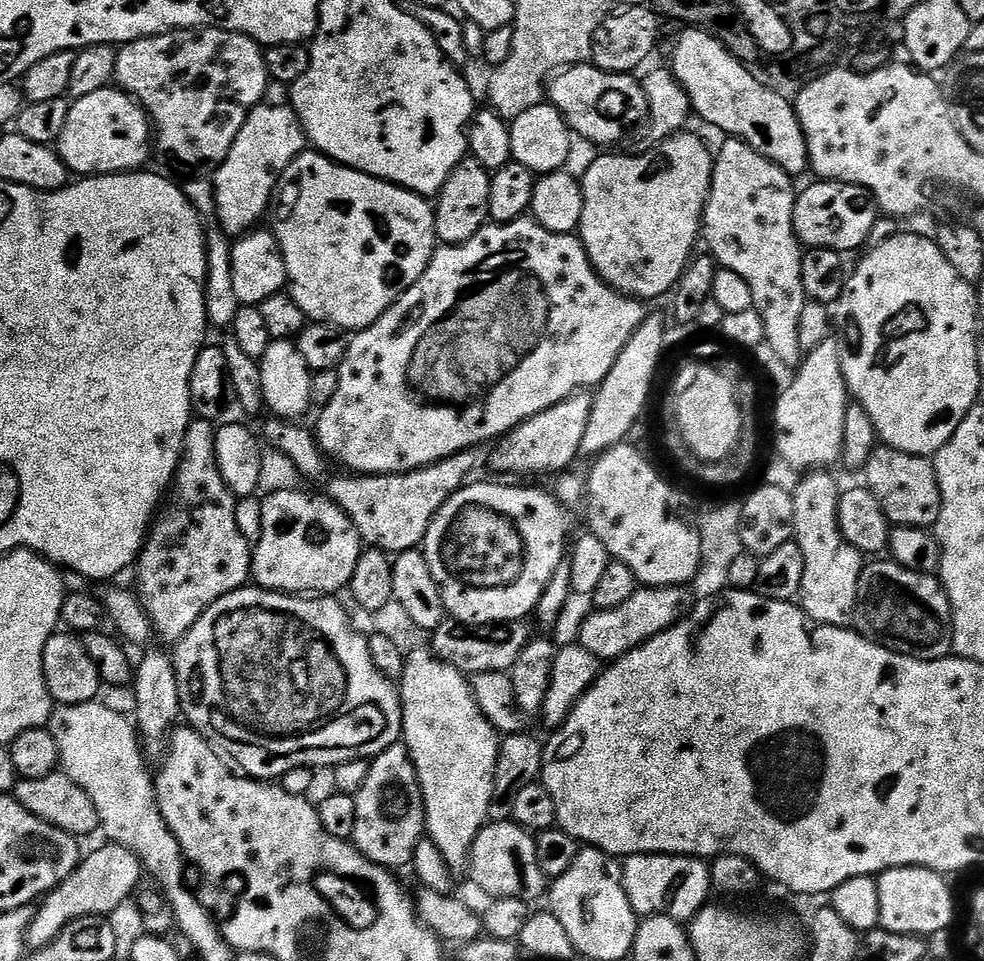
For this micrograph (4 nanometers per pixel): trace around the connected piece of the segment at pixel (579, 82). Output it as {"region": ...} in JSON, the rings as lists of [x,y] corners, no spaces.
{"region":[[[591,63],[563,69],[551,81],[550,103],[564,115],[564,121],[579,139],[581,136],[592,144],[618,143],[627,134],[628,128],[648,115],[644,86],[635,75],[604,72]]]}

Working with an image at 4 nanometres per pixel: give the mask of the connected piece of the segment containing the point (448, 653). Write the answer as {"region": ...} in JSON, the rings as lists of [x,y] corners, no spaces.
{"region":[[[445,618],[436,628],[431,629],[430,650],[439,660],[452,663],[465,674],[498,670],[508,672],[514,666],[514,658],[522,654],[530,639],[527,619],[510,620],[507,624],[460,624],[457,620]]]}

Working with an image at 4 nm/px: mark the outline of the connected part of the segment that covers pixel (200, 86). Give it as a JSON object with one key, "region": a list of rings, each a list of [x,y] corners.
{"region":[[[179,28],[176,32],[167,32],[161,36],[147,36],[141,40],[135,40],[129,44],[123,45],[116,53],[116,74],[115,83],[119,85],[123,91],[133,97],[137,104],[148,113],[149,121],[154,129],[154,152],[160,155],[168,164],[173,164],[176,168],[193,168],[193,173],[204,174],[209,170],[219,168],[220,164],[230,154],[230,146],[234,146],[234,142],[238,138],[238,130],[242,130],[242,126],[246,122],[246,118],[252,109],[256,108],[265,99],[264,96],[270,89],[270,81],[268,71],[266,70],[266,62],[264,61],[265,49],[257,44],[255,40],[249,36],[243,36],[237,32],[227,32],[221,28]]]}

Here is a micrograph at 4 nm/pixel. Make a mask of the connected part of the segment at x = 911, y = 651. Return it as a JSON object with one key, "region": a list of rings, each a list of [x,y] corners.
{"region":[[[888,558],[864,565],[858,578],[854,628],[867,640],[916,660],[943,660],[953,651],[952,607],[944,585],[935,575],[906,570]]]}

